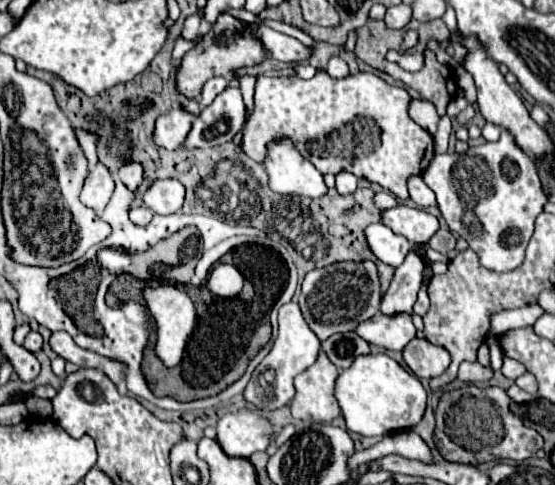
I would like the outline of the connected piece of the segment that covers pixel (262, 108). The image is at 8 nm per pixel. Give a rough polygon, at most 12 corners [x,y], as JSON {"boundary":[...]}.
{"boundary":[[368,72],[258,76],[252,160],[288,138],[322,174],[406,200],[434,140]]}

